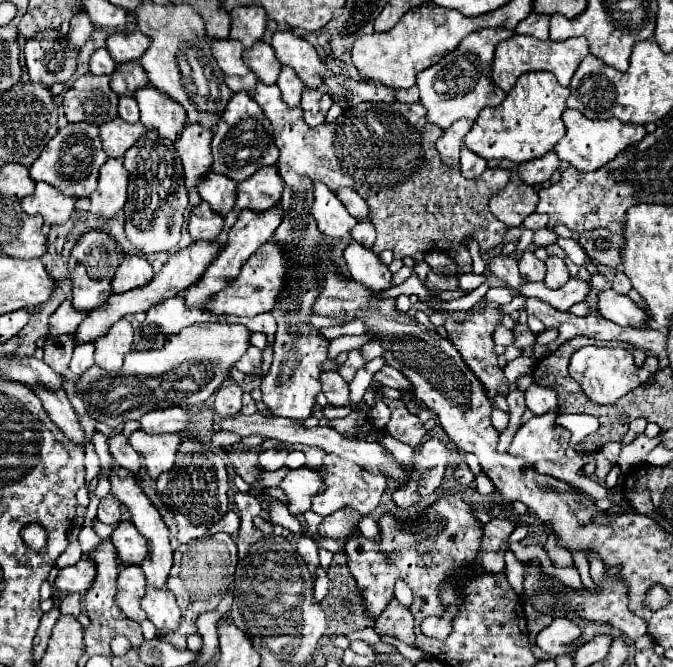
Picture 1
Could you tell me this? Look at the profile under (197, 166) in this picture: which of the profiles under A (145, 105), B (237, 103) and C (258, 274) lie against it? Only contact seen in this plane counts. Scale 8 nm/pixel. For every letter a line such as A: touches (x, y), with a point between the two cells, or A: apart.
A: touches (180, 133)
B: touches (211, 151)
C: apart

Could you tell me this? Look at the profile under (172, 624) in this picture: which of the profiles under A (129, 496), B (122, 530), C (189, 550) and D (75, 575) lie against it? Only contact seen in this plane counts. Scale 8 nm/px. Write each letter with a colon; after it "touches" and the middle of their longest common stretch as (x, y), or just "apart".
A: touches (156, 587)
B: apart
C: touches (178, 608)
D: apart

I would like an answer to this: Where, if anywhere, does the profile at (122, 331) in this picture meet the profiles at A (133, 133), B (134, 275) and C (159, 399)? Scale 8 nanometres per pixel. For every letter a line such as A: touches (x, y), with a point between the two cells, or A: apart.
A: apart
B: apart
C: touches (109, 372)

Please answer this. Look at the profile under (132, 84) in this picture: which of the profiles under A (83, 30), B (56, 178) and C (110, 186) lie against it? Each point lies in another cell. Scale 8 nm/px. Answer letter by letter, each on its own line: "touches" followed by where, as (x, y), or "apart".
A: apart
B: apart
C: apart

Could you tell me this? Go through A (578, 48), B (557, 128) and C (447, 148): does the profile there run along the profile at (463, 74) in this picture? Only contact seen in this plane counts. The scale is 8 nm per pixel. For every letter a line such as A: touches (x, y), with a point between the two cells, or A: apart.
A: touches (492, 63)
B: touches (489, 106)
C: touches (457, 120)

